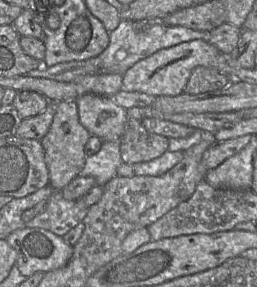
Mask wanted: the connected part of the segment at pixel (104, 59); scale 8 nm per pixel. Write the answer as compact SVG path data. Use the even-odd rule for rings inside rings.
M121 20L116 29L109 33L109 45L98 56L81 61L69 61L51 67L42 64L27 73L27 76L46 78L59 82L72 82L84 75L121 74L123 75L138 61L149 57L155 52L191 40L202 39L209 42L208 31L198 31L184 26L167 25L163 21L135 23Z

